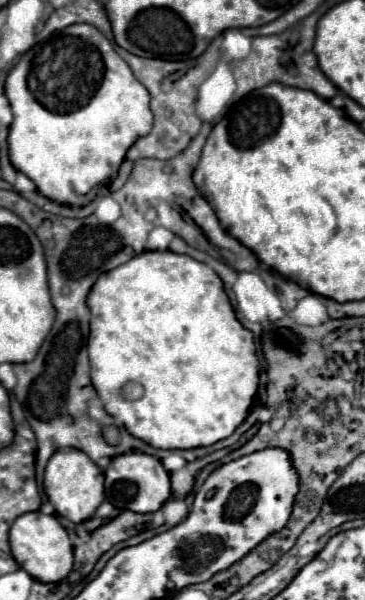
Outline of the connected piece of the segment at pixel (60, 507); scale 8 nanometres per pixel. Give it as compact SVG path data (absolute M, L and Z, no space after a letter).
M67 448L67 452L55 452L51 456L51 460L47 462L47 468L45 468L43 488L45 488L49 502L55 506L55 512L75 524L89 520L105 498L103 472L99 470L97 464L91 462L91 458L85 452L73 450L73 448Z

